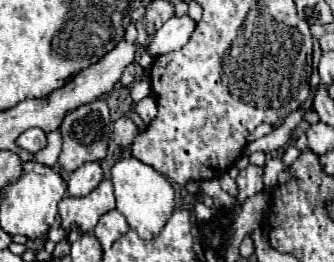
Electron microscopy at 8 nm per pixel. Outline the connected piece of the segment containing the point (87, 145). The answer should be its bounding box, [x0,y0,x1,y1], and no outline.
[59,97,111,171]

